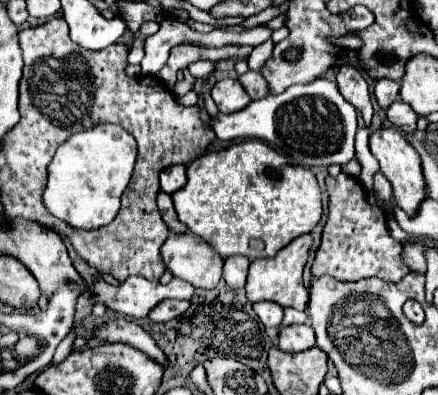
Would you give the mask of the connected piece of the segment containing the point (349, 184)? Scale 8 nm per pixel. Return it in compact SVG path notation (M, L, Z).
M347 175L327 177L327 195L329 195L329 213L321 233L321 245L313 261L313 275L333 275L341 281L359 281L367 277L379 277L385 281L399 281L409 267L401 263L403 245L389 235L385 213L365 199L363 185Z

